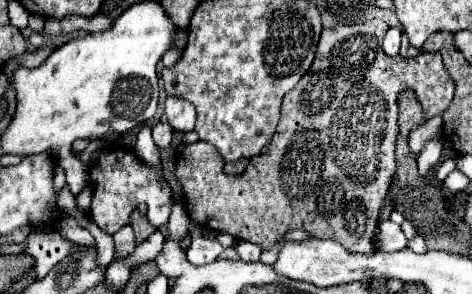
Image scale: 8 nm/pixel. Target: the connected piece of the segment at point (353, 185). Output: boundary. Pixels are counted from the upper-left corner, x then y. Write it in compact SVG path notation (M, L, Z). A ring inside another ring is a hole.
M379 19L361 23L361 25L339 25L339 27L333 27L333 29L323 29L319 45L317 45L315 61L313 61L311 69L301 77L301 81L293 87L293 91L289 91L283 97L281 121L277 125L277 131L275 131L271 143L267 145L267 149L263 153L255 155L249 161L247 169L241 175L225 175L225 171L223 171L223 159L219 157L219 153L215 149L211 149L209 143L197 141L197 143L181 145L179 151L177 151L177 161L175 161L175 179L179 181L179 185L181 185L183 193L185 193L185 209L189 213L189 219L195 221L205 231L209 231L209 229L211 231L221 229L221 233L229 233L237 241L255 243L261 249L273 247L275 243L279 243L293 229L305 229L315 239L333 239L333 241L345 245L345 249L349 249L353 253L373 253L375 247L373 247L371 239L373 239L373 231L377 229L377 223L379 223L379 209L381 209L381 205L383 205L383 201L385 201L385 197L387 197L387 193L391 189L391 183L393 183L393 177L395 177L395 171L397 171L395 143L397 143L397 135L399 135L399 125L397 125L397 119L399 119L399 105L397 105L399 93L401 91L415 91L417 93L417 101L421 103L427 119L431 119L435 115L441 115L449 107L449 103L453 99L453 79L449 77L447 69L443 67L441 53L431 51L431 53L421 53L421 55L411 57L411 59L403 59L401 55L389 57L381 49L381 41L383 41L387 29L389 29L387 23L383 23Z

